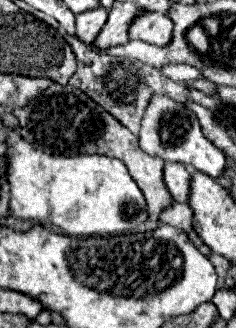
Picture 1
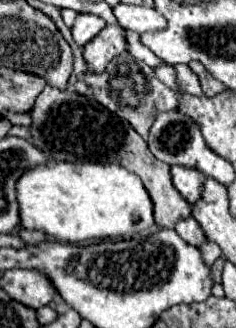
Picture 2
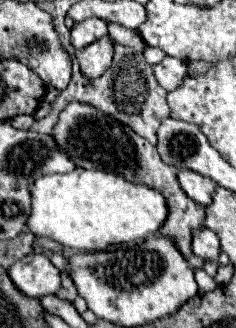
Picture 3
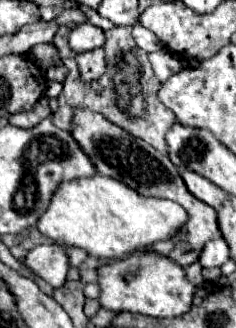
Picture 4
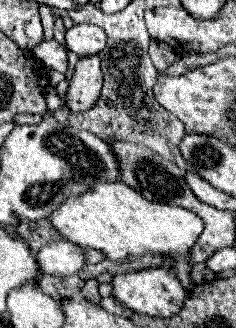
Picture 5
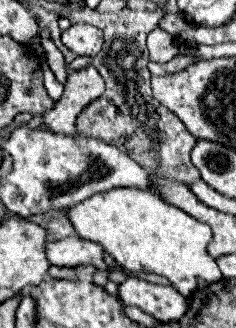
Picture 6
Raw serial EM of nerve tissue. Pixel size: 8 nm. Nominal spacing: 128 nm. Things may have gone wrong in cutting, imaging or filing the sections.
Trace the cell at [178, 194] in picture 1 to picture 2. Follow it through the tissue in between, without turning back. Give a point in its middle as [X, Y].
[189, 183]

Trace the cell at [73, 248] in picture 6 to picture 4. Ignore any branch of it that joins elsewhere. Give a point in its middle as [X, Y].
[50, 262]

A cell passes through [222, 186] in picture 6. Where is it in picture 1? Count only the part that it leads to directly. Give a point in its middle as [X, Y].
[170, 131]

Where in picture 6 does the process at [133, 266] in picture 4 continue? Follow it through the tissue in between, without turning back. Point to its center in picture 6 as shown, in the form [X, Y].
[165, 303]

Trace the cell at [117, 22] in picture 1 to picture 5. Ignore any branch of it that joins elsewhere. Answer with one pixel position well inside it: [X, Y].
[85, 89]

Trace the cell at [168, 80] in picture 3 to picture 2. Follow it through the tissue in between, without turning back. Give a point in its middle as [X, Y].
[188, 82]

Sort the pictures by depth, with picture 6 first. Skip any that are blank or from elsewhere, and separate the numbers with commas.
6, 5, 4, 3, 2, 1

